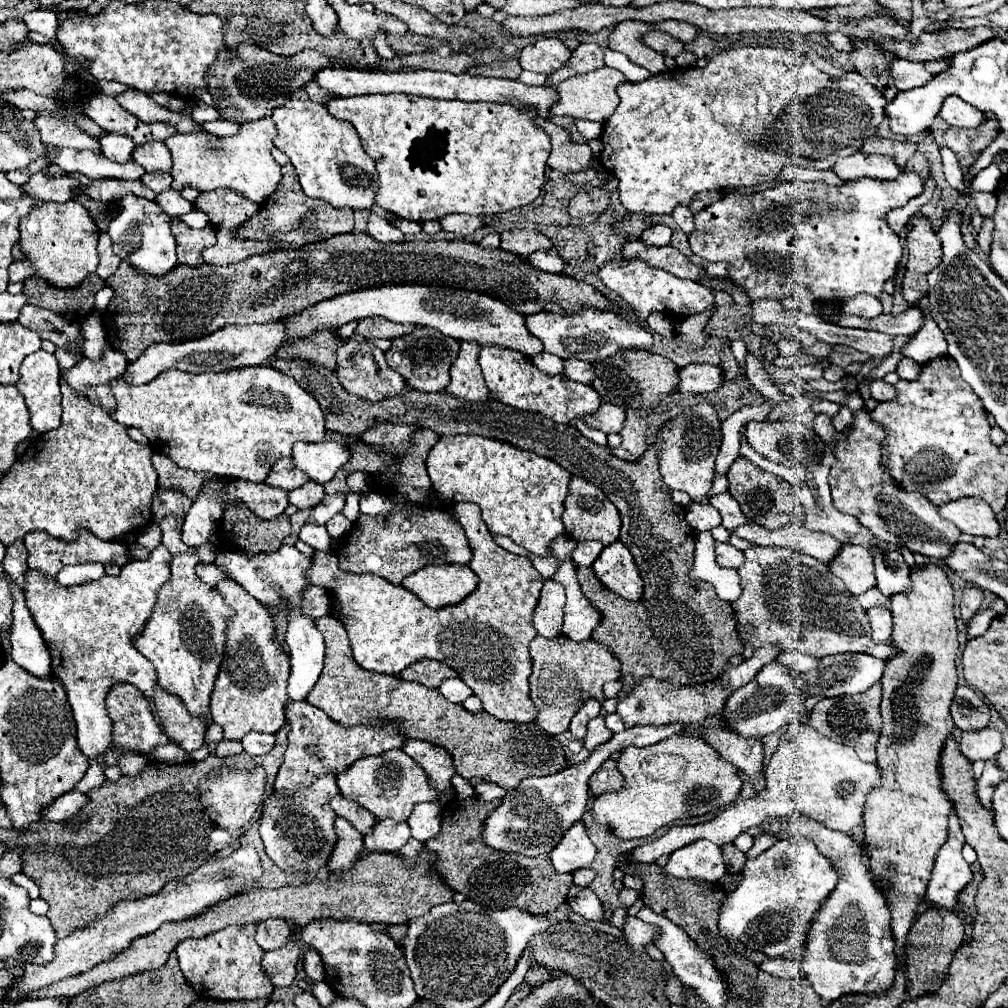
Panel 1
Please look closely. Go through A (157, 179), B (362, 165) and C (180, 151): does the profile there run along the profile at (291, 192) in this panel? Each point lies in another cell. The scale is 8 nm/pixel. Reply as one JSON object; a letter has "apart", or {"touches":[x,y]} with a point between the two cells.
{"A":"apart","B":{"touches":[315,197]},"C":{"touches":[275,188]}}

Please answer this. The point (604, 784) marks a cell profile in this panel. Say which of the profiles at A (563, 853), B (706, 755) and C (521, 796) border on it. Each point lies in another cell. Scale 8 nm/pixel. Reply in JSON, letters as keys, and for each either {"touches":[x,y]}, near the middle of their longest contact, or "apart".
{"A":"apart","B":{"touches":[620,778]},"C":{"touches":[594,771]}}

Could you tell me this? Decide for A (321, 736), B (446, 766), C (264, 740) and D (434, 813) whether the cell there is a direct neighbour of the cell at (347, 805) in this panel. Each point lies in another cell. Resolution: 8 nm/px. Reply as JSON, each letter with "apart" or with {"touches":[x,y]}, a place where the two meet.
{"A":"apart","B":"apart","C":"apart","D":"apart"}

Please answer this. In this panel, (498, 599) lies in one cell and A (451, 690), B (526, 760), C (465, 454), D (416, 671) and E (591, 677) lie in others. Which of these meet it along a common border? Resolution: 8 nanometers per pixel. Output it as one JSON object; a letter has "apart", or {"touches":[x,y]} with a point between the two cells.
{"A":{"touches":[466,684]},"B":{"touches":[351,650]},"C":{"touches":[479,509]},"D":{"touches":[433,659]},"E":{"touches":[528,681]}}

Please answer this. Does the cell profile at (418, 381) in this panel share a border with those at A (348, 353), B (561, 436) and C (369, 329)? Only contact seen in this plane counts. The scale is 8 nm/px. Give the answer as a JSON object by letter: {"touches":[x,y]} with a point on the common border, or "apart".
{"A":{"touches":[395,370]},"B":{"touches":[424,391]},"C":{"touches":[404,335]}}

